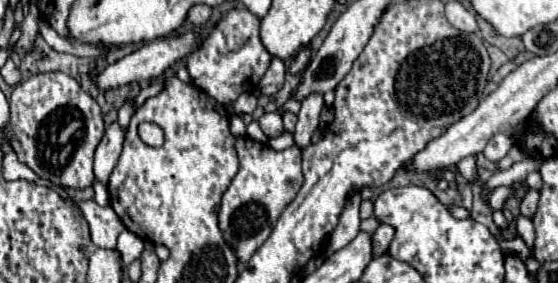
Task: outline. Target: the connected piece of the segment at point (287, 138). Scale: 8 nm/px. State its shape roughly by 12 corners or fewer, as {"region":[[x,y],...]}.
{"region":[[292,133],[268,140],[275,150],[284,150],[294,144]]}

